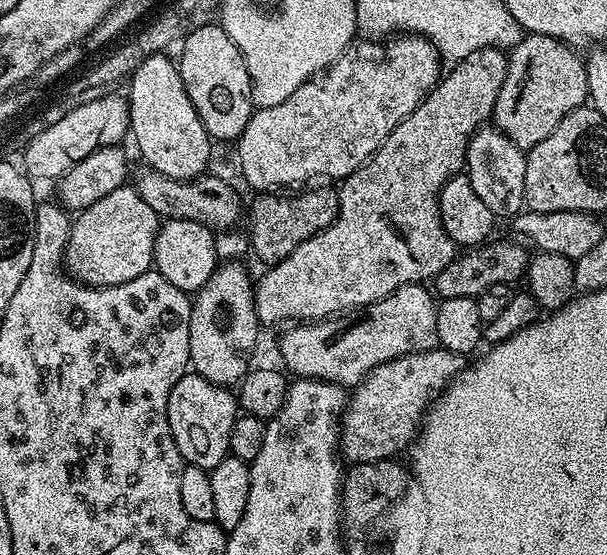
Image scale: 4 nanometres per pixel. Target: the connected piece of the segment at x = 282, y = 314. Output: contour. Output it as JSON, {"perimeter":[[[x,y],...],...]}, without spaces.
{"perimeter":[[[485,48],[457,61],[451,67],[454,69],[451,72],[449,69],[439,79],[420,106],[388,134],[373,156],[341,181],[342,189],[336,192],[338,217],[335,215],[328,227],[297,244],[288,258],[269,265],[266,273],[257,278],[254,302],[259,325],[290,326],[295,322],[328,320],[339,314],[350,314],[388,298],[400,290],[400,286],[433,281],[444,266],[455,260],[455,242],[448,238],[440,218],[439,186],[448,183],[460,166],[465,165],[466,147],[474,133],[493,117],[500,86],[504,86],[507,59],[503,49]]]}

